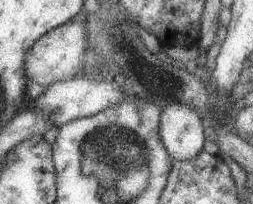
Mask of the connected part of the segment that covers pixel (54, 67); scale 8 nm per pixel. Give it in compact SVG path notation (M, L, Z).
M85 20L80 22L67 21L53 30L39 37L23 57L23 71L29 82L35 82L43 87L73 79L77 76L77 69L83 67L83 55L87 53L87 33L85 33Z

